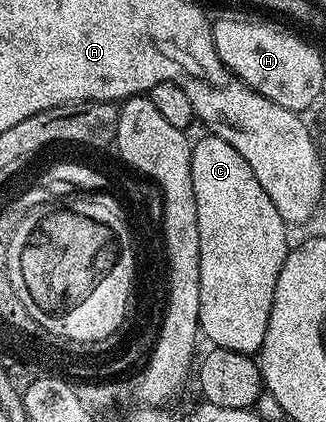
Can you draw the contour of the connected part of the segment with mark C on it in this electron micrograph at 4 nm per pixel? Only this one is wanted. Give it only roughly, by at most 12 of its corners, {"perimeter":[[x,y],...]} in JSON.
{"perimeter":[[215,134],[190,148],[201,333],[257,355],[288,223]]}

